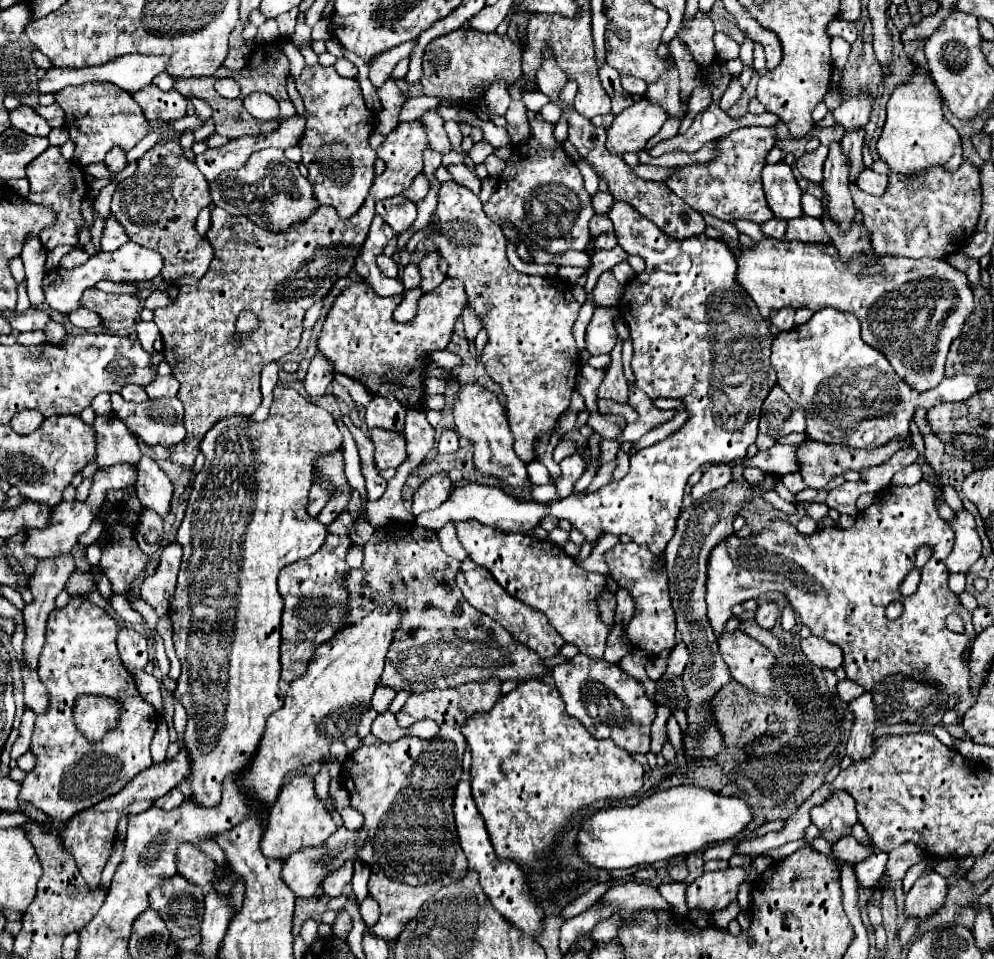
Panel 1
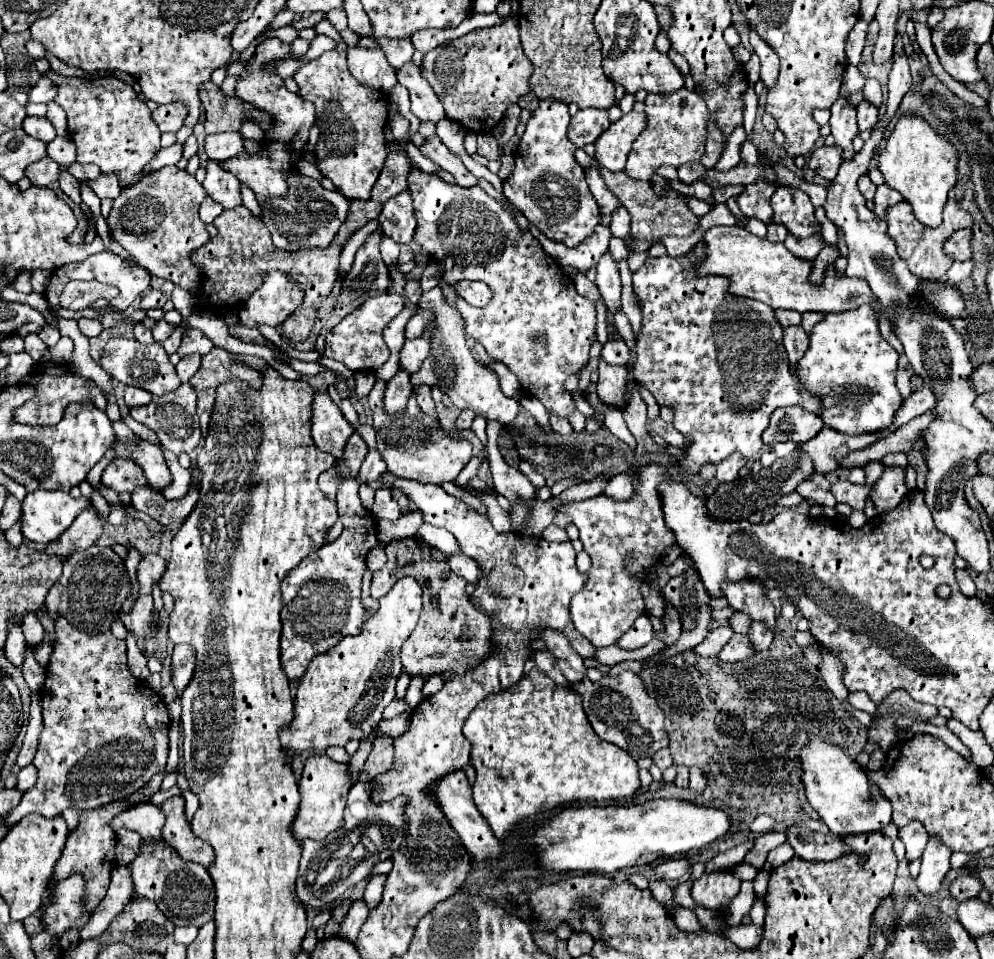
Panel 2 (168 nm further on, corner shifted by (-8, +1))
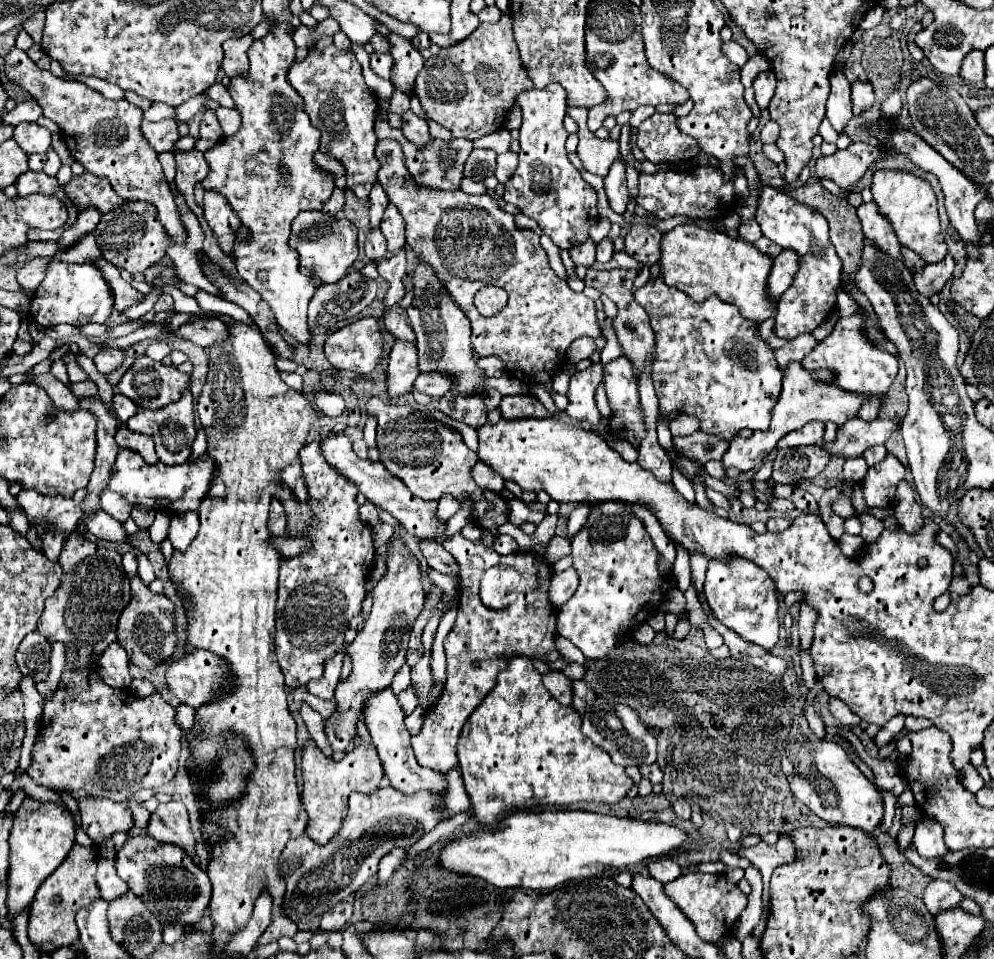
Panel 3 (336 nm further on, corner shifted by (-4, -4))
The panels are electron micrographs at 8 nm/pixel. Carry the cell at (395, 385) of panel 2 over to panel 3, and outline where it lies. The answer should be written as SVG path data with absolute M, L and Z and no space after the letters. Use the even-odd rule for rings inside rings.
M396 341L390 351L388 371L386 371L386 387L388 399L400 399L412 391L414 379L420 375L416 361L416 345L406 341Z

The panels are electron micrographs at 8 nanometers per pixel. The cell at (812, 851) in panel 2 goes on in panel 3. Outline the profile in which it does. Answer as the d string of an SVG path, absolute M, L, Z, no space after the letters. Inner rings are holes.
M782 833L778 837L776 845L766 845L764 841L760 841L756 847L748 847L748 849L740 849L740 845L734 845L732 853L738 853L740 857L746 857L754 867L760 869L763 881L763 906L769 907L770 901L770 875L772 871L780 865L780 863L792 863L796 861L796 851L792 849L792 839L788 837L788 833Z

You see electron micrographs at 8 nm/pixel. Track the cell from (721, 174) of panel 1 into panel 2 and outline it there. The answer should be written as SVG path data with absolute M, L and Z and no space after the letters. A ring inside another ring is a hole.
M758 180L756 184L748 184L748 190L744 190L738 198L738 206L744 216L748 218L758 218L764 224L770 224L772 220L772 208L770 208L770 196L774 194L776 186Z

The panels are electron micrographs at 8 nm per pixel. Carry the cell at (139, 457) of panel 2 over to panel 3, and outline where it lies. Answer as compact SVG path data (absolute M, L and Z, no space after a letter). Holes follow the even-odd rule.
M120 427L118 433L116 433L116 443L122 449L130 449L134 453L140 453L146 465L154 465L158 461L154 445L152 445L152 437L144 437L140 433L132 433L126 427Z

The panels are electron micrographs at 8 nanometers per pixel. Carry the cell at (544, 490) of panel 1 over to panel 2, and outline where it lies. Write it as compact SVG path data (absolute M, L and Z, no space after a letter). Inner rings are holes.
M488 420L486 450L488 450L488 462L490 462L490 470L494 478L494 488L498 490L498 494L506 496L512 504L528 504L528 500L536 498L536 488L518 468L512 468L504 462L498 450L498 442L496 442L500 430L502 426L498 420Z

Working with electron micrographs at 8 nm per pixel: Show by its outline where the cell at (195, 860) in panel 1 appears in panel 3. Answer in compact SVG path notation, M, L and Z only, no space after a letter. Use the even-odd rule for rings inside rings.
M178 801L158 805L158 809L150 817L148 835L160 843L174 843L182 847L190 857L196 857L196 839L190 829L188 811Z

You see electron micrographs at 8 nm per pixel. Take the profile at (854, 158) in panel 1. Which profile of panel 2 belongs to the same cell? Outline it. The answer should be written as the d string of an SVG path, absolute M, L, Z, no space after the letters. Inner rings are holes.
M862 100L856 106L856 110L858 110L858 128L860 128L860 132L862 130L872 130L876 120L878 120L878 108L874 104L870 104L868 100Z

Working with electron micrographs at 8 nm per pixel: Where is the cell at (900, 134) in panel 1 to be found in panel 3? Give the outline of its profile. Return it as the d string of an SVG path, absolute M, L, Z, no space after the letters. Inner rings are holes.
M876 169L872 179L872 195L878 209L890 219L898 241L916 251L926 263L936 263L946 255L946 239L940 229L938 203L932 185L906 169Z

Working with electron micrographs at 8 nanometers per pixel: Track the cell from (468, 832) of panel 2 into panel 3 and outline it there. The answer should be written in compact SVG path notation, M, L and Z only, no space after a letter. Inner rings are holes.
M386 689L384 693L374 693L368 699L364 723L372 733L372 743L376 745L378 757L380 757L382 767L384 767L384 775L388 777L388 781L394 789L402 791L404 795L412 795L412 793L422 791L422 789L430 791L430 793L440 793L440 795L446 793L446 789L448 789L446 773L438 773L438 771L420 767L418 761L414 759L412 747L410 747L410 733L404 727L404 713L402 713L392 689Z

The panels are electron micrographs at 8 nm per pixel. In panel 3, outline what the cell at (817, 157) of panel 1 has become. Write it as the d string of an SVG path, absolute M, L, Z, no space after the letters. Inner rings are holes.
M852 143L844 151L834 155L820 155L816 159L814 173L818 179L834 181L842 191L850 191L854 183L866 173L866 169L882 157L882 151L868 143Z

